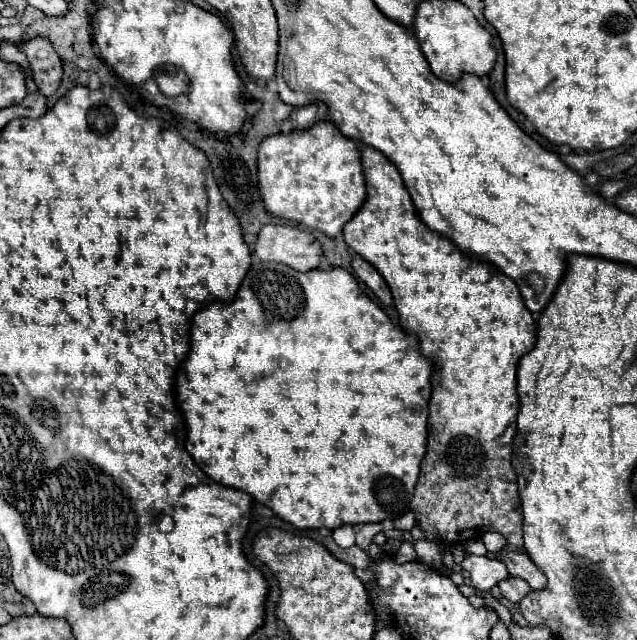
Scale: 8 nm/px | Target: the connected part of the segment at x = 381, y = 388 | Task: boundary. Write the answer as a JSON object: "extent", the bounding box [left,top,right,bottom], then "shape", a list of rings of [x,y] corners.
{"extent":[176,262,434,528],"shape":[[[254,262],[234,302],[214,302],[196,312],[190,328],[190,354],[178,372],[176,400],[188,424],[186,450],[194,462],[218,484],[248,492],[256,502],[272,508],[282,520],[296,528],[338,528],[344,524],[368,524],[396,520],[410,510],[420,462],[426,454],[428,400],[432,394],[434,364],[418,352],[418,338],[392,324],[388,314],[360,288],[358,280],[344,268],[296,272],[278,262]]]}

